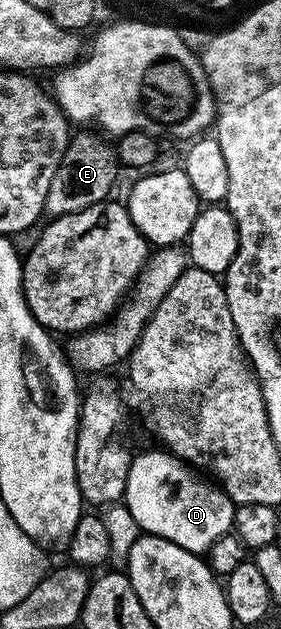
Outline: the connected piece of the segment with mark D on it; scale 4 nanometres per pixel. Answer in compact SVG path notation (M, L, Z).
M164 450L134 454L127 473L123 506L131 517L135 517L144 534L158 535L193 555L201 555L208 552L219 537L233 531L235 504L216 482L200 477L205 478L192 466Z

